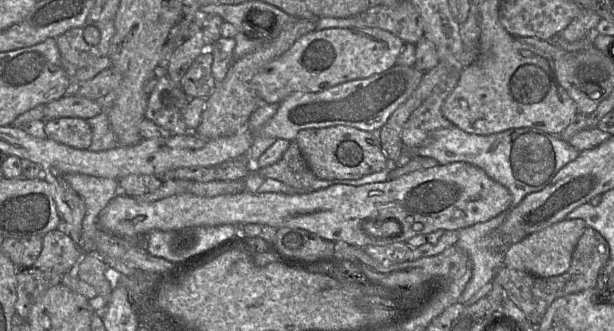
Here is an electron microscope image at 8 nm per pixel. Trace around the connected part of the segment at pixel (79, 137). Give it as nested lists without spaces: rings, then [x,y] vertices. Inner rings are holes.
[[[55,118],[45,121],[47,138],[75,149],[88,149],[92,142],[92,130],[82,118]]]

